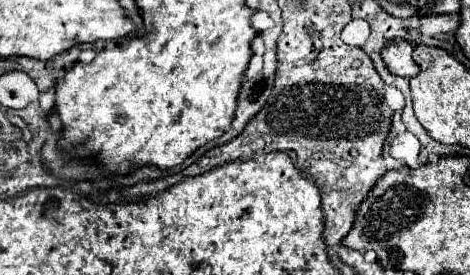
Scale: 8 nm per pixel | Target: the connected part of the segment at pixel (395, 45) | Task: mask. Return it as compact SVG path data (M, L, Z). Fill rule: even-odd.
M394 39L382 49L382 59L386 63L386 69L390 73L400 75L400 77L414 77L418 73L418 65L412 59L414 45L402 39Z

